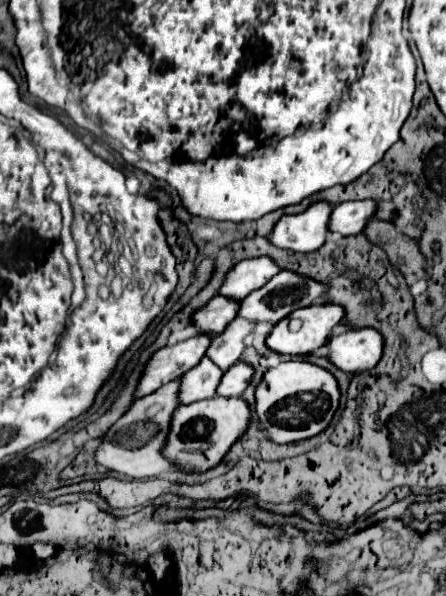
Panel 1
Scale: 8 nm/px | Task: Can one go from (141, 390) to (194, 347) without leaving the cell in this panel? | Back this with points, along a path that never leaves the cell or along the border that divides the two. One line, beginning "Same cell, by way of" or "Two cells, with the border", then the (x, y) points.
Same cell, by way of (170, 363)

